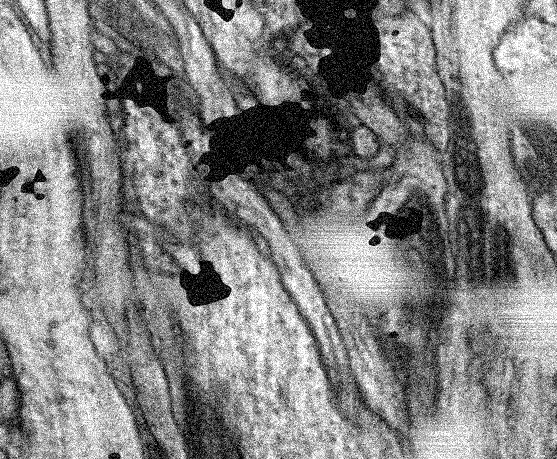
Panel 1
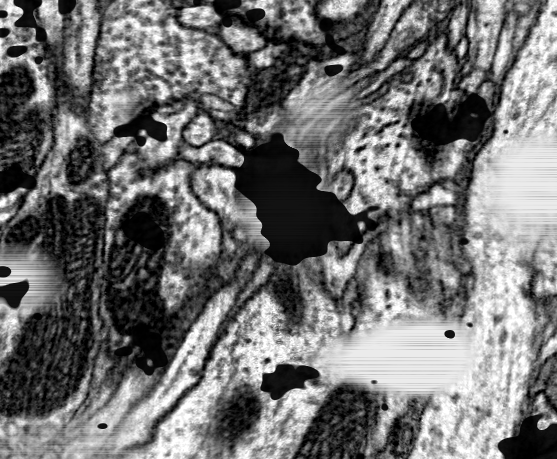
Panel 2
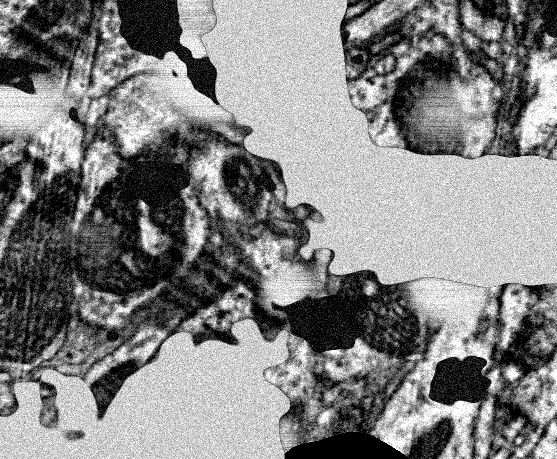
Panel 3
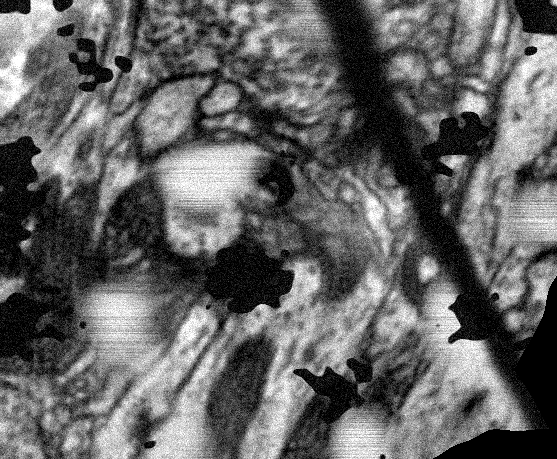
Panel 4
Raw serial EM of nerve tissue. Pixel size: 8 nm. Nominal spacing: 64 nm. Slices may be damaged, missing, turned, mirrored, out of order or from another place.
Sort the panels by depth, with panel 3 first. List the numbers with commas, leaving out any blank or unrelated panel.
3, 4, 2, 1

